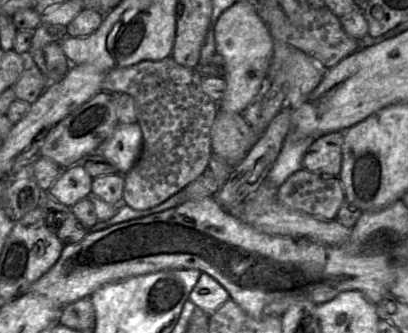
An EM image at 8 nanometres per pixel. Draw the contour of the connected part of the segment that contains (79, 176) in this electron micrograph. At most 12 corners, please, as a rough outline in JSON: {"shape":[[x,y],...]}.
{"shape":[[83,165],[62,169],[48,193],[71,207],[91,195]]}

